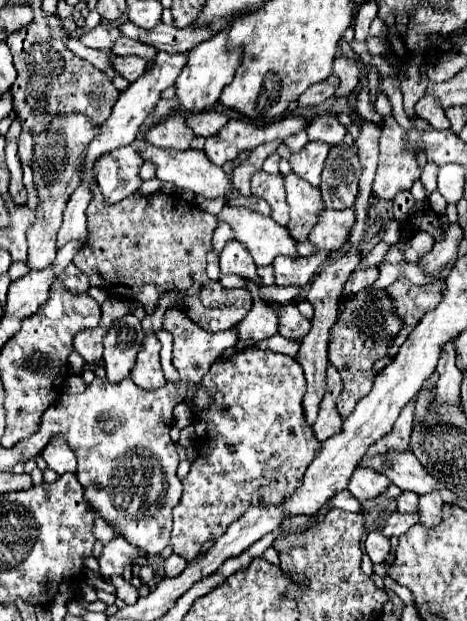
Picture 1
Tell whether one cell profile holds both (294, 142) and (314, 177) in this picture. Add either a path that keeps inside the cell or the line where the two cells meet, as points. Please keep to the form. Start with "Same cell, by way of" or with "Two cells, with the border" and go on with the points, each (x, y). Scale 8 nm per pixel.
Two cells, with the border (292, 154), (296, 153), (297, 151), (301, 151), (301, 149), (303, 149), (303, 147), (305, 147), (305, 145), (310, 140)

